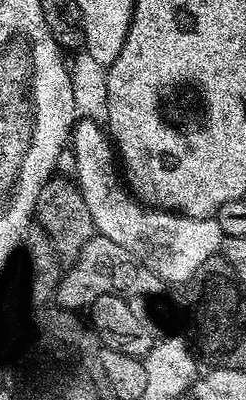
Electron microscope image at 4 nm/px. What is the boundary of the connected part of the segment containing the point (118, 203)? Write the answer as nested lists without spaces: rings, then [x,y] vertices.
[[[77,118],[70,136],[70,155],[71,151],[76,158],[74,182],[86,201],[86,209],[90,209],[93,228],[128,249],[138,263],[148,266],[165,284],[184,285],[207,258],[220,254],[225,234],[216,218],[199,219],[177,215],[175,211],[157,211],[132,194],[118,170],[114,144],[99,122]]]

